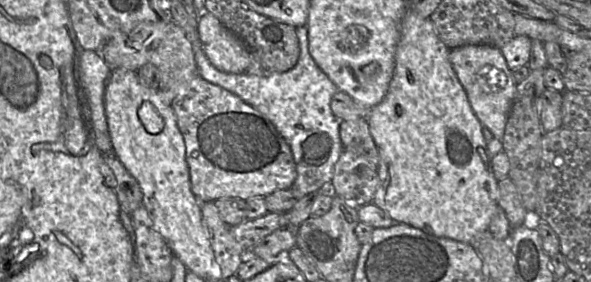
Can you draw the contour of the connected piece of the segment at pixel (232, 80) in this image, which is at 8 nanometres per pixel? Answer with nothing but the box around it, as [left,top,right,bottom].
[191,26,343,196]

